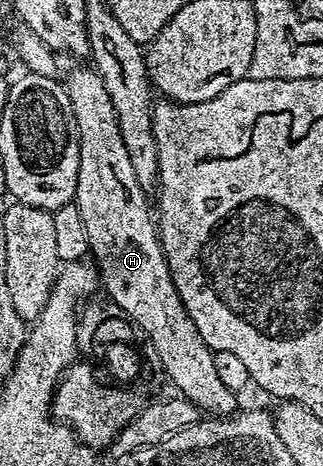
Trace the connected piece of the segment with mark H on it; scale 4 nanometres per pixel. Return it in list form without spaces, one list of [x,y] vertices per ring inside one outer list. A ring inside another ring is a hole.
[[[86,67],[71,70],[69,78],[64,78],[63,84],[65,94],[71,103],[79,139],[79,175],[75,204],[79,207],[79,215],[83,215],[83,227],[87,227],[89,253],[97,266],[100,284],[109,292],[106,293],[108,300],[116,303],[138,330],[141,328],[145,332],[148,344],[155,351],[159,351],[163,373],[169,376],[170,383],[177,388],[174,390],[180,396],[195,403],[205,415],[232,415],[238,412],[238,394],[232,393],[219,380],[219,374],[215,372],[214,352],[207,347],[207,343],[203,343],[199,327],[195,327],[191,315],[187,315],[179,299],[179,291],[171,279],[169,265],[165,261],[165,252],[161,249],[154,214],[153,217],[149,214],[147,193],[135,179],[134,168],[119,131],[119,121],[115,119],[115,107],[111,107],[111,99],[107,95],[107,87],[103,87],[103,79],[97,74],[96,69]]]

